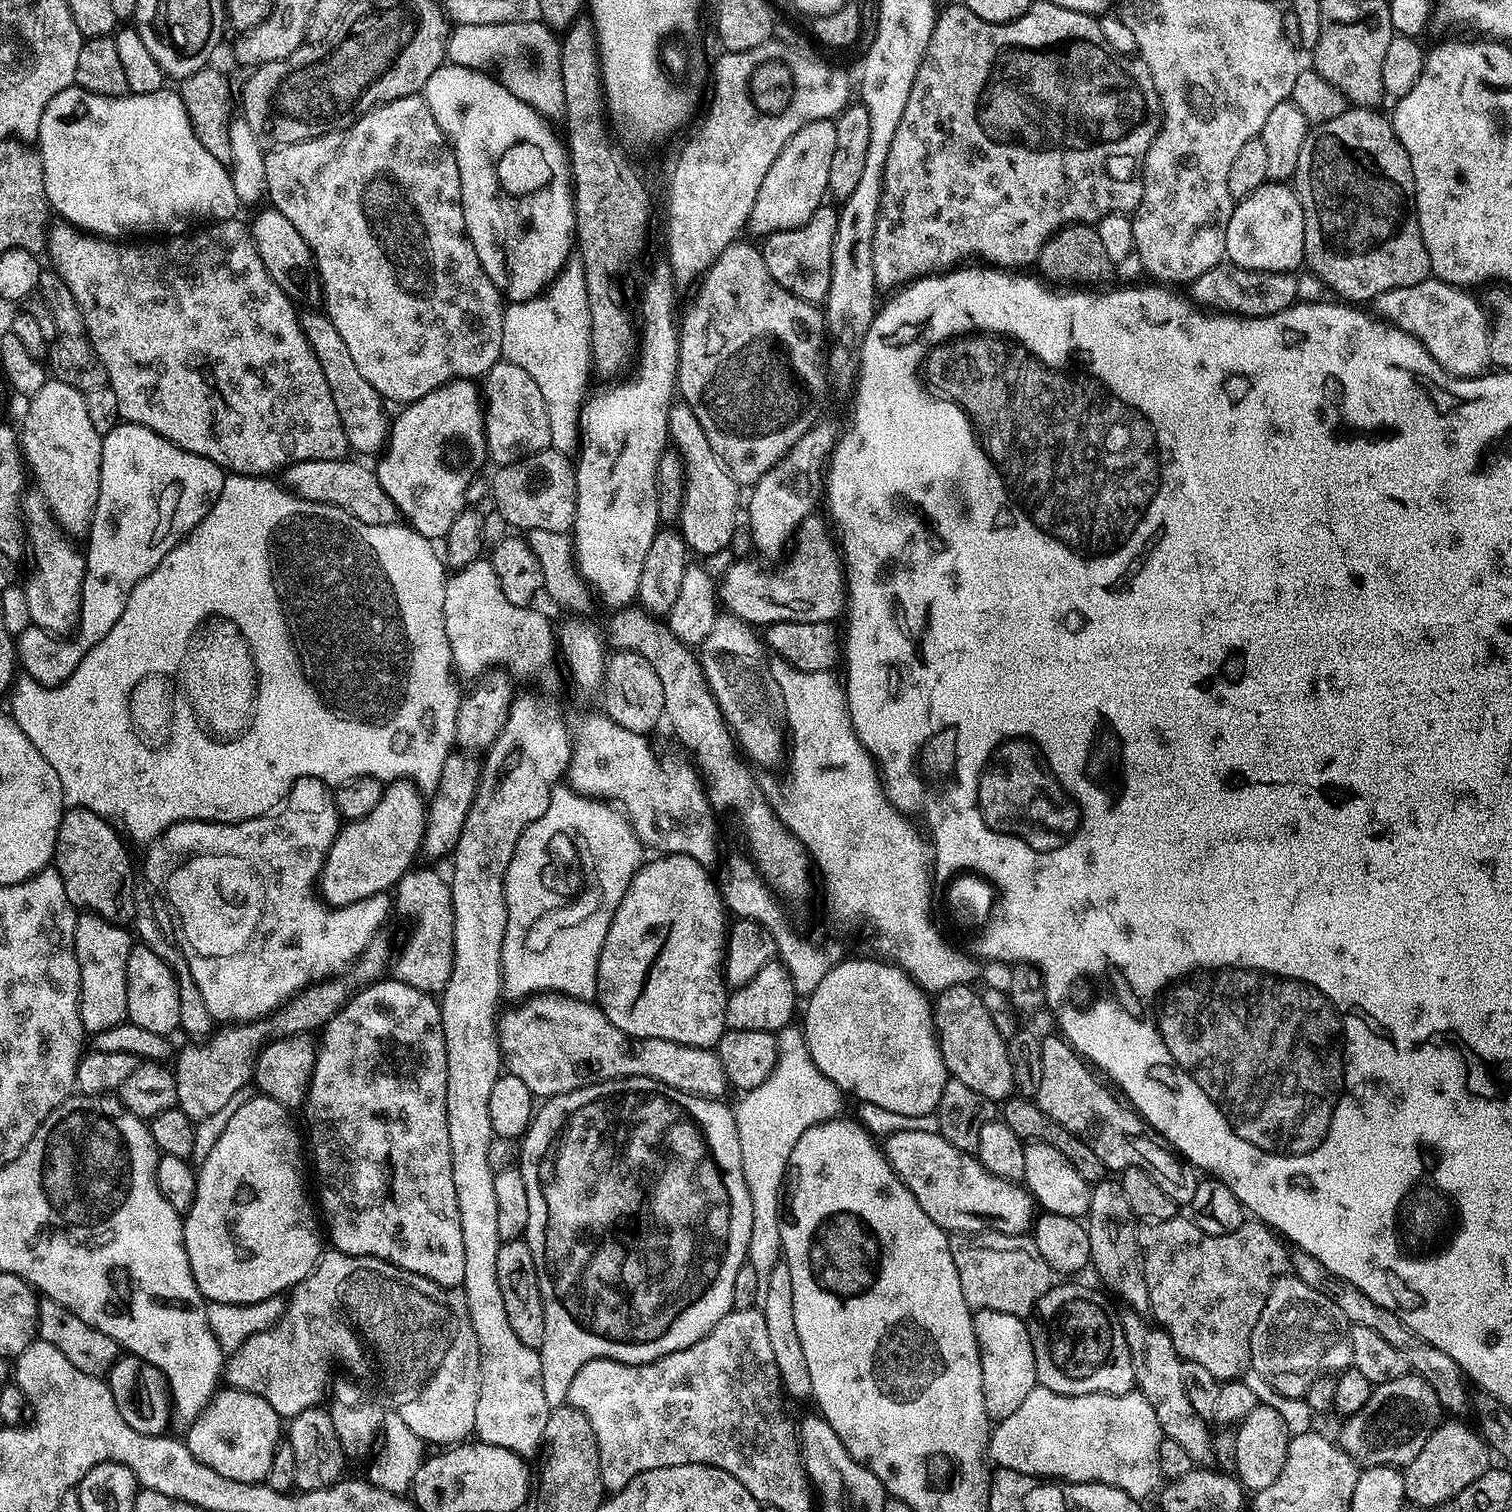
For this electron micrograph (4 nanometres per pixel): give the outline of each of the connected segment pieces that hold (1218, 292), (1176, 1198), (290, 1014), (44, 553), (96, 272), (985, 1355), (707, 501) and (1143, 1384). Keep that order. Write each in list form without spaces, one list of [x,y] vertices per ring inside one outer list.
[[[1221,262],[1206,274],[1191,281],[1191,297],[1202,306],[1214,310],[1225,310],[1238,316],[1269,316],[1297,303],[1298,282],[1290,272],[1263,272],[1262,270],[1246,270],[1231,262]]]
[[[1059,1034],[1044,1036],[1041,1039],[1042,1046],[1042,1082],[1038,1086],[1038,1094],[1034,1097],[1035,1103],[1040,1105],[1040,1109],[1046,1113],[1058,1126],[1066,1129],[1071,1136],[1082,1138],[1098,1158],[1102,1158],[1105,1169],[1114,1170],[1113,1173],[1125,1172],[1127,1168],[1137,1168],[1146,1170],[1158,1186],[1162,1186],[1165,1194],[1170,1194],[1170,1198],[1177,1206],[1191,1205],[1194,1198],[1194,1190],[1198,1190],[1201,1177],[1197,1169],[1185,1162],[1161,1137],[1157,1136],[1151,1128],[1145,1124],[1144,1119],[1135,1108],[1129,1106],[1089,1065],[1085,1062],[1080,1053],[1072,1049],[1071,1044]]]
[[[333,978],[310,986],[294,996],[271,1019],[273,1032],[267,1021],[245,1022],[221,1027],[221,1032],[219,1029],[207,1046],[198,1042],[189,1043],[189,1048],[181,1050],[180,1061],[174,1067],[178,1107],[193,1122],[210,1118],[210,1114],[215,1114],[229,1098],[234,1098],[234,1094],[238,1094],[238,1090],[245,1088],[253,1079],[257,1051],[264,1047],[273,1033],[276,1036],[293,1036],[299,1032],[312,1034],[323,1029],[350,995],[350,989],[342,981]]]
[[[29,491],[22,500],[24,550],[28,560],[28,581],[22,587],[30,610],[30,620],[37,628],[53,634],[68,634],[80,618],[80,595],[86,571],[86,556],[75,548],[73,537],[56,519],[45,495]]]
[[[240,218],[218,220],[201,227],[204,228],[201,232],[176,234],[161,239],[164,240],[161,244],[140,244],[137,248],[115,248],[112,245],[115,243],[85,234],[67,222],[57,225],[48,233],[46,252],[52,255],[51,267],[66,282],[66,286],[70,286],[74,302],[78,302],[82,310],[84,331],[98,358],[106,366],[107,387],[112,388],[118,397],[121,421],[146,426],[182,450],[210,458],[210,462],[223,468],[225,473],[237,476],[264,478],[272,474],[268,472],[279,473],[289,464],[303,460],[342,460],[349,455],[342,418],[338,418],[332,391],[330,386],[326,386],[326,374],[322,374],[322,366],[318,366],[318,358],[314,358],[314,350],[310,350],[310,342],[306,342],[302,334],[297,305],[272,281],[270,274],[266,274],[266,266],[262,266],[262,258],[258,258],[249,225],[245,221],[243,224]]]
[[[979,1309],[972,1317],[974,1334],[980,1347],[982,1362],[982,1398],[986,1402],[986,1414],[989,1421],[999,1422],[1010,1418],[1018,1406],[1030,1395],[1030,1390],[1037,1388],[1036,1367],[1034,1366],[1034,1346],[1029,1325],[1014,1314],[1002,1314],[998,1310]]]
[[[673,402],[668,408],[668,439],[684,464],[684,497],[680,503],[678,531],[695,555],[697,552],[700,556],[716,556],[729,547],[738,525],[736,507],[742,504],[741,489],[714,454],[702,422],[694,418],[694,410],[688,404]]]
[[[1133,1310],[1126,1312],[1120,1316],[1120,1325],[1130,1346],[1136,1375],[1135,1387],[1147,1398],[1150,1406],[1154,1406],[1154,1414],[1158,1418],[1161,1433],[1167,1439],[1179,1442],[1185,1448],[1186,1454],[1190,1454],[1193,1465],[1211,1465],[1212,1436],[1208,1433],[1210,1424],[1200,1417],[1198,1410],[1194,1410],[1190,1398],[1186,1398],[1186,1390],[1182,1387],[1181,1358],[1174,1350],[1172,1339],[1163,1328],[1149,1322],[1141,1313]]]

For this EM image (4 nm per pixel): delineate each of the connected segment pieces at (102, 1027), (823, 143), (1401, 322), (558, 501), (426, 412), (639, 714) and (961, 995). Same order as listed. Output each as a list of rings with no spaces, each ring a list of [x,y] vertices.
[[[85,911],[77,915],[74,950],[80,971],[80,1017],[85,1033],[105,1032],[127,1021],[126,962],[133,947],[133,933],[125,925],[111,924],[95,912]]]
[[[815,120],[802,126],[802,130],[798,130],[798,134],[794,134],[786,146],[782,146],[782,154],[774,158],[770,170],[766,170],[766,178],[762,178],[762,187],[758,189],[758,198],[754,198],[754,210],[748,219],[748,228],[757,238],[769,236],[772,232],[794,230],[810,222],[812,215],[825,203],[829,195],[830,157],[834,155],[835,137],[836,125],[832,120]]]
[[[1429,278],[1414,286],[1402,286],[1398,290],[1386,290],[1386,294],[1378,294],[1374,308],[1388,323],[1418,338],[1451,376],[1471,378],[1481,375],[1489,367],[1488,346],[1456,346],[1456,318],[1462,316],[1462,298],[1454,294],[1456,287],[1446,280]]]
[[[550,447],[517,458],[490,476],[490,500],[513,529],[571,533],[576,517],[576,470],[565,453]]]
[[[452,380],[449,384],[438,386],[438,390],[430,390],[430,394],[418,398],[413,404],[403,405],[391,421],[388,442],[379,457],[380,465],[374,468],[382,490],[386,490],[407,527],[433,542],[439,541],[439,536],[440,539],[447,537],[454,518],[458,518],[466,506],[464,495],[468,484],[488,460],[482,392],[474,385],[472,380]]]
[[[616,650],[607,657],[604,666],[603,711],[618,726],[641,734],[652,734],[665,719],[662,678],[654,674],[654,666],[634,650]]]
[[[959,984],[935,993],[932,1020],[936,1023],[936,1041],[940,1044],[944,1065],[948,1067],[951,1079],[966,1082],[970,1090],[978,1090],[978,1094],[982,1094],[987,1100],[1003,1102],[1014,1092],[1014,1074],[1010,1066],[1008,1041],[1002,1038],[1002,1034],[998,1034],[984,1005],[984,997],[979,991],[975,992],[976,990],[975,987]]]

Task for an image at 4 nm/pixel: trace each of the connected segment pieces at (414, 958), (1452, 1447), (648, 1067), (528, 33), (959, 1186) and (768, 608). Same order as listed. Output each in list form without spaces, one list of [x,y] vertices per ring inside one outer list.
[[[409,868],[403,878],[396,883],[394,889],[394,912],[402,919],[412,923],[412,929],[400,948],[400,957],[395,957],[390,968],[391,979],[402,982],[406,986],[414,986],[414,990],[422,990],[433,994],[443,993],[446,982],[450,982],[450,970],[454,966],[454,906],[452,905],[452,889],[449,881],[444,880],[432,868]]]
[[[1456,1418],[1449,1421],[1449,1424],[1448,1421],[1441,1423],[1434,1434],[1430,1434],[1418,1458],[1403,1465],[1404,1498],[1407,1503],[1416,1505],[1417,1509],[1430,1510],[1439,1504],[1455,1501],[1458,1493],[1466,1490],[1474,1478],[1482,1478],[1482,1474],[1486,1474],[1493,1463],[1493,1453],[1475,1427],[1467,1428],[1464,1422]]]
[[[538,994],[533,998],[527,999],[519,1006],[512,1006],[512,1009],[505,1011],[498,1022],[498,1035],[500,1037],[500,1051],[502,1053],[503,1063],[506,1065],[507,1071],[511,1075],[522,1078],[522,1082],[526,1082],[526,1086],[530,1086],[533,1097],[547,1098],[557,1096],[558,1094],[566,1094],[573,1092],[579,1088],[585,1088],[591,1084],[601,1084],[607,1080],[621,1080],[622,1078],[654,1078],[658,1082],[662,1082],[666,1086],[674,1086],[674,1090],[682,1090],[686,1094],[694,1094],[695,1096],[704,1096],[707,1100],[713,1102],[719,1101],[724,1091],[730,1088],[727,1073],[724,1072],[724,1066],[719,1056],[710,1048],[695,1048],[694,1046],[686,1046],[678,1042],[666,1042],[662,1038],[642,1038],[641,1040],[627,1036],[622,1030],[618,1030],[618,1026],[614,1026],[614,1022],[610,1022],[610,1018],[606,1018],[606,1014],[595,1003],[587,1000],[574,1000],[568,996],[559,994]]]
[[[541,21],[513,22],[510,25],[455,25],[444,46],[447,63],[484,70],[498,61],[505,62],[498,76],[510,94],[526,102],[545,118],[563,117],[562,62],[557,33]]]
[[[896,1132],[883,1141],[882,1151],[900,1181],[918,1198],[918,1206],[949,1234],[990,1231],[1019,1236],[1034,1223],[1034,1201],[1027,1187],[989,1175],[973,1153],[950,1146],[939,1132]]]
[[[813,514],[796,529],[788,564],[764,568],[753,558],[736,558],[718,580],[718,600],[729,613],[749,626],[778,622],[832,622],[846,606],[842,558],[830,537],[823,515]]]

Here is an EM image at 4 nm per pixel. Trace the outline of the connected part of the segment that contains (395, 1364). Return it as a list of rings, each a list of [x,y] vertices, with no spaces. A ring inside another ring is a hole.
[[[325,1251],[316,1263],[315,1272],[291,1289],[280,1323],[251,1336],[238,1351],[227,1357],[226,1380],[233,1388],[266,1398],[280,1417],[291,1418],[302,1414],[302,1410],[317,1407],[323,1396],[325,1399],[330,1375],[324,1360],[331,1352],[348,1360],[368,1360],[372,1356],[380,1371],[391,1411],[398,1412],[402,1422],[406,1422],[420,1440],[429,1445],[455,1446],[475,1433],[480,1393],[480,1347],[463,1287],[439,1287],[425,1276],[407,1272],[373,1256]],[[424,1292],[432,1292],[432,1300]]]

